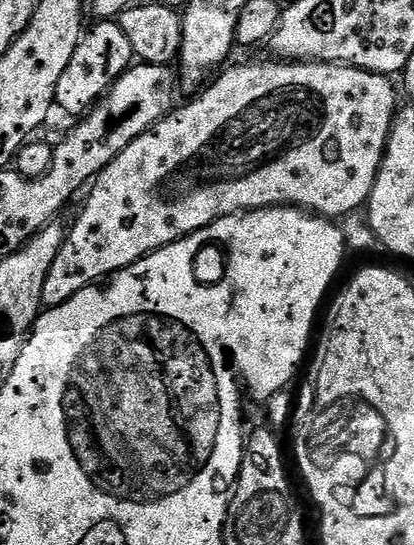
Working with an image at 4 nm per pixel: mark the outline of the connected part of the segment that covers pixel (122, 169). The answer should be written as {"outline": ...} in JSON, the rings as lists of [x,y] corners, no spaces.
{"outline":[[[270,60],[263,61],[260,65],[239,65],[236,69],[224,68],[198,94],[200,97],[196,101],[189,102],[184,109],[179,107],[168,113],[148,133],[133,139],[133,143],[129,143],[129,147],[125,147],[121,155],[113,158],[107,168],[99,172],[90,186],[91,194],[88,195],[75,226],[70,226],[67,240],[64,241],[57,259],[53,259],[53,267],[49,267],[49,275],[45,279],[43,288],[44,306],[65,303],[70,297],[77,295],[77,291],[102,282],[137,263],[142,257],[156,253],[158,249],[164,249],[182,237],[188,237],[191,233],[204,229],[206,225],[212,225],[217,219],[234,213],[248,213],[251,209],[268,209],[274,205],[290,205],[328,219],[342,219],[347,214],[362,210],[366,206],[387,150],[387,141],[391,138],[391,126],[395,124],[397,104],[395,105],[395,85],[391,82],[394,80],[381,73],[370,73],[352,65],[331,65],[328,61]]]}

